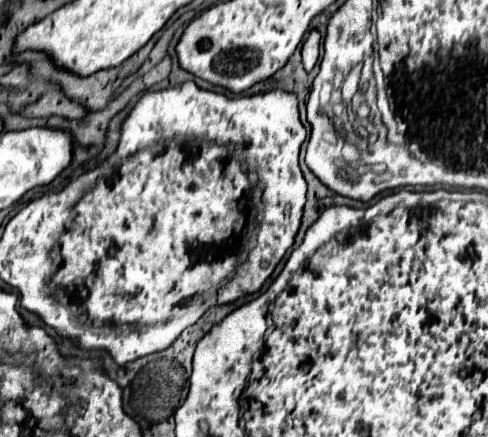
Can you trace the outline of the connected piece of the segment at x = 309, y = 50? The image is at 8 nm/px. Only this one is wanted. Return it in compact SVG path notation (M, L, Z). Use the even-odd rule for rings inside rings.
M313 30L309 34L309 38L303 44L301 54L303 54L303 66L305 66L305 70L311 72L315 68L315 64L317 64L317 58L319 58L319 32L317 30Z

